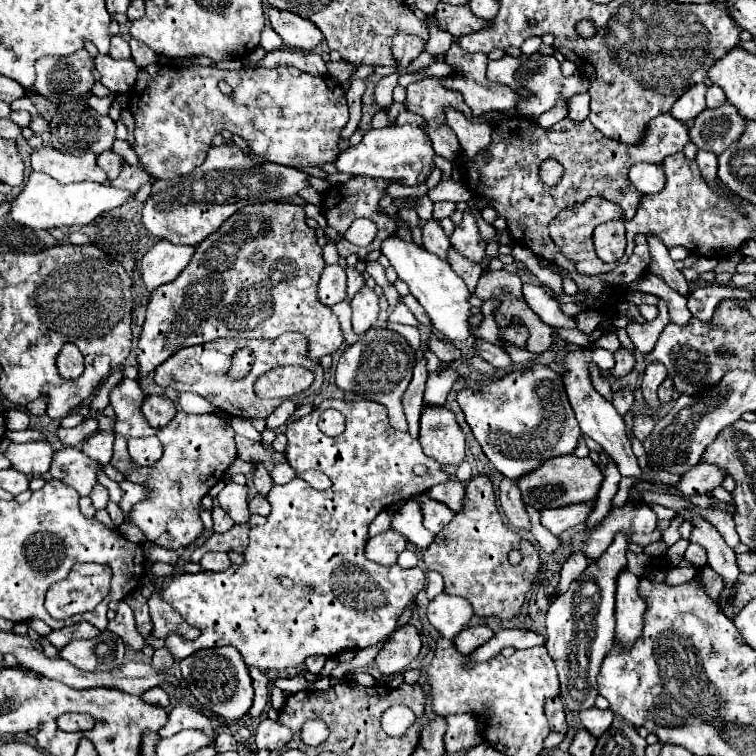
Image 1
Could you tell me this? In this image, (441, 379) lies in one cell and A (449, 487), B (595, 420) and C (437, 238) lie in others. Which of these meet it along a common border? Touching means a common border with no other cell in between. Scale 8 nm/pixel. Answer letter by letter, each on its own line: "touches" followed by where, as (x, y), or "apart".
A: apart
B: apart
C: apart

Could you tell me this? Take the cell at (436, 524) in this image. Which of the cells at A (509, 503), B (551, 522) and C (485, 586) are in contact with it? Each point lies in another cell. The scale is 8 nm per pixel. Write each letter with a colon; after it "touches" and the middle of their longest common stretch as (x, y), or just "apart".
A: apart
B: apart
C: touches (445, 525)

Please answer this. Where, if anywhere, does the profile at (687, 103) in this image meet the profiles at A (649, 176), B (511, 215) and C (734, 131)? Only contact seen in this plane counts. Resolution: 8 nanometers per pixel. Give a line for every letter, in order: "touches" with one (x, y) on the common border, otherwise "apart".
A: apart
B: touches (677, 118)
C: touches (697, 115)

